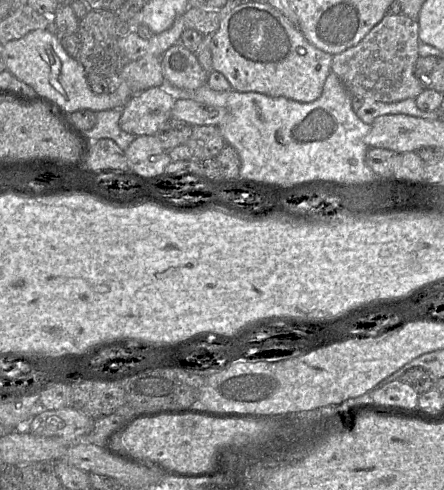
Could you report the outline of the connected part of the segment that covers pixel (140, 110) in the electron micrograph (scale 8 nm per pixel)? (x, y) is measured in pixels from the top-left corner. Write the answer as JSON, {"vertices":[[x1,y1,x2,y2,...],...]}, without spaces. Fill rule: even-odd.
{"vertices":[[166,85,133,94,120,109,120,128,135,136,155,135,171,119,175,96]]}

